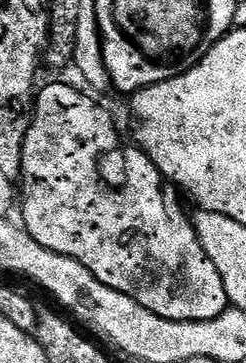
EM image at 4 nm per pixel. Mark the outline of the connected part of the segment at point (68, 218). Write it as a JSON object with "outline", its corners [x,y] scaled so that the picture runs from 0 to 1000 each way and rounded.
{"outline":[[[264,226],[175,237],[146,251],[134,339],[77,430],[102,510],[102,548],[77,556],[93,631],[175,683],[321,716],[402,782],[533,815],[663,882],[878,890],[911,854],[935,851],[931,818],[874,727],[841,716],[841,694],[809,672],[780,598],[736,570],[720,515],[675,501],[646,463],[553,399],[492,405],[476,347],[390,267]]]}

